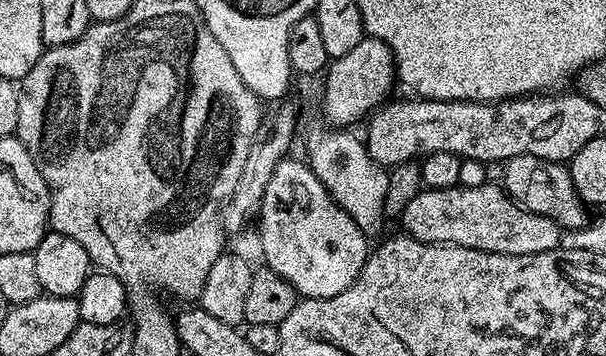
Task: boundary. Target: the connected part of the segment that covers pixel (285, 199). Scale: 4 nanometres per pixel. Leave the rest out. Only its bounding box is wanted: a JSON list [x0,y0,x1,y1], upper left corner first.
[257,159,369,298]

